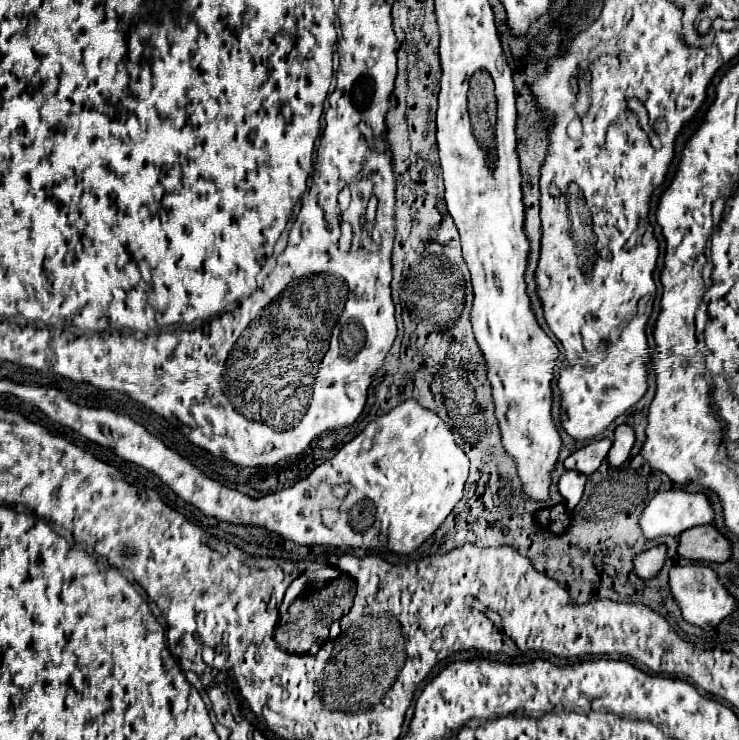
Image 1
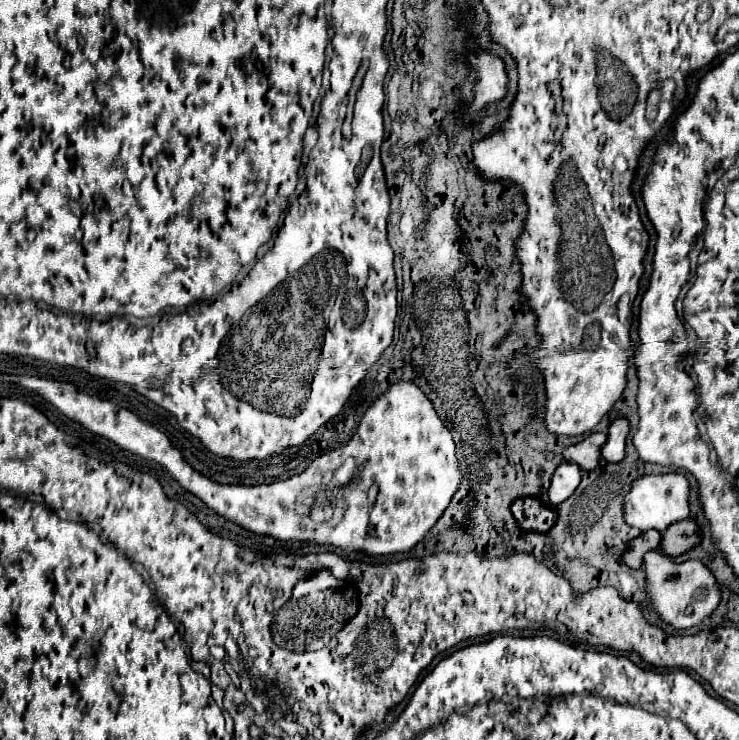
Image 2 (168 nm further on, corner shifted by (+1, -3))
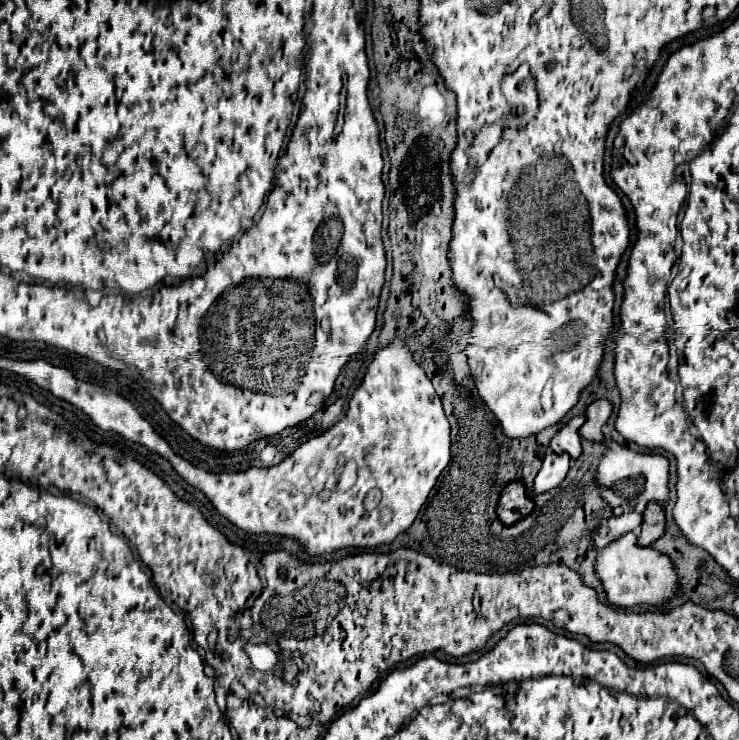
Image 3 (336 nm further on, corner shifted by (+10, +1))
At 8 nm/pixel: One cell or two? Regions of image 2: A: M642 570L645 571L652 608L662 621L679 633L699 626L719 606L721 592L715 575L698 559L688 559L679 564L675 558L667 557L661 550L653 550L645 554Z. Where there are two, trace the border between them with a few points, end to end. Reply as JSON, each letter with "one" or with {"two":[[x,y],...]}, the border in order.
{"A":"one"}

